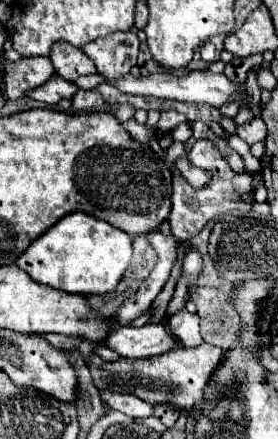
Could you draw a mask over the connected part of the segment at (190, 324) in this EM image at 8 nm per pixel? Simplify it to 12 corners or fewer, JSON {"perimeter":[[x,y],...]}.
{"perimeter":[[185,308],[167,326],[183,346],[199,346],[199,316]]}

